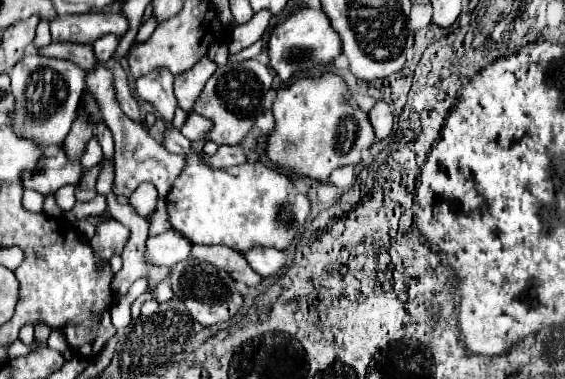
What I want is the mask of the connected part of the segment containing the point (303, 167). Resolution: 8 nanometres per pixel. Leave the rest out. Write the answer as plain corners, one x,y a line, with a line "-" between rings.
323,73
317,79
299,79
291,87
279,89
273,117
275,127
265,141
267,157
277,167
319,183
325,183
339,167
357,165
361,151
371,147
375,139
369,117
347,103
347,85
335,73

